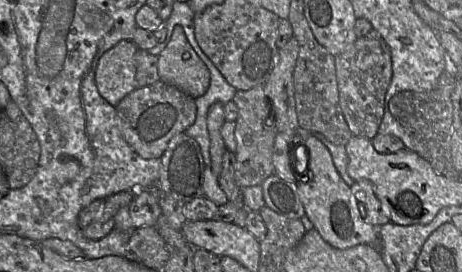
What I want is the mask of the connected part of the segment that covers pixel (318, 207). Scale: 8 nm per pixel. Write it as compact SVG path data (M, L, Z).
M300 129L299 135L308 146L305 147L305 160L308 163L308 170L312 171L310 180L296 183L305 215L312 221L323 239L335 248L344 249L363 243L376 243L379 227L362 218L356 207L358 200L336 169L329 149L308 130Z

